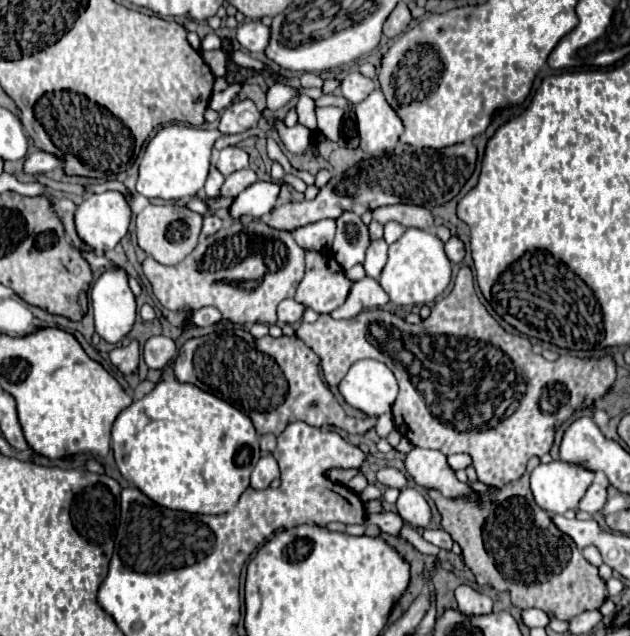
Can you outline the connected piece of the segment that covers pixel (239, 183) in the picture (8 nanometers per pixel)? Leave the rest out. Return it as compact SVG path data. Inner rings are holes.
M252 168L238 170L238 172L234 172L234 174L230 174L230 176L226 178L226 182L224 182L220 194L234 198L234 196L238 196L244 188L248 188L250 184L254 184L256 180L258 180L258 176L256 176L256 172L254 172Z

